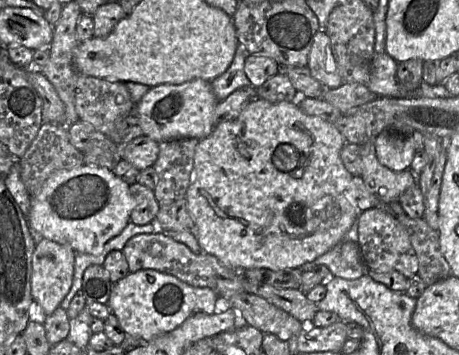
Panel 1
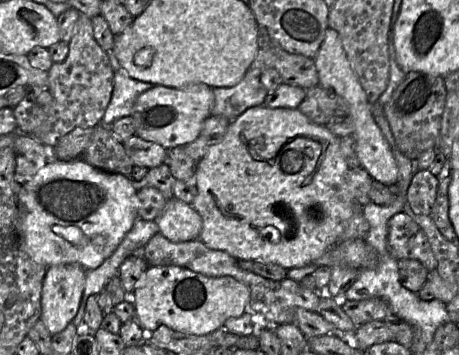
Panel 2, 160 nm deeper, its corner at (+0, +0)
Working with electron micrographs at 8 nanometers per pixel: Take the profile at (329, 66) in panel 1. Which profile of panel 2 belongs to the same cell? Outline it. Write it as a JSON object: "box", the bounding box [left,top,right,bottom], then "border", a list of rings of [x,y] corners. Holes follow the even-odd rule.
{"box":[314,27,399,186],"border":[[[328,27],[314,61],[319,77],[319,85],[340,96],[348,105],[348,116],[354,125],[354,138],[357,144],[360,166],[370,174],[373,180],[387,186],[396,183],[399,176],[397,162],[387,140],[375,121],[373,104],[368,101],[365,91],[351,67],[337,31]]]}

